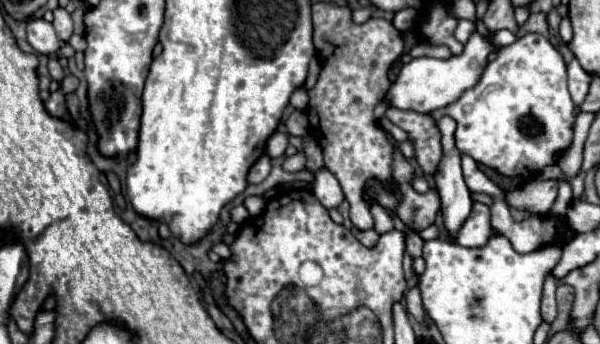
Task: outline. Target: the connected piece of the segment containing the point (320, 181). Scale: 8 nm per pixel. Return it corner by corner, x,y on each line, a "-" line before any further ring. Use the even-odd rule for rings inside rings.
319,170
315,172
315,180
313,180
313,194
319,198
319,202
325,208
337,208
343,200
345,194
341,190
341,184
337,182
337,178
329,172
329,170

